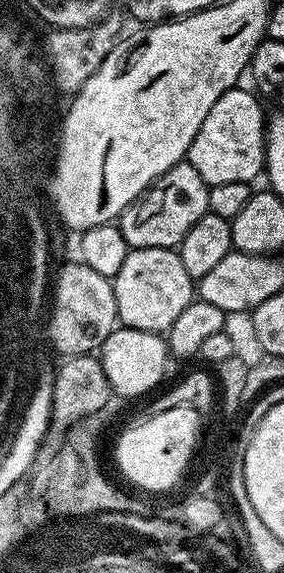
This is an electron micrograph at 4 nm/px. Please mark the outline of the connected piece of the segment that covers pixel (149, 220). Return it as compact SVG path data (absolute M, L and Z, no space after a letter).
M183 159L172 166L163 177L159 177L150 188L146 189L125 209L120 218L120 228L130 249L160 247L173 249L182 244L184 235L208 212L210 194L206 181L192 167L189 160Z

